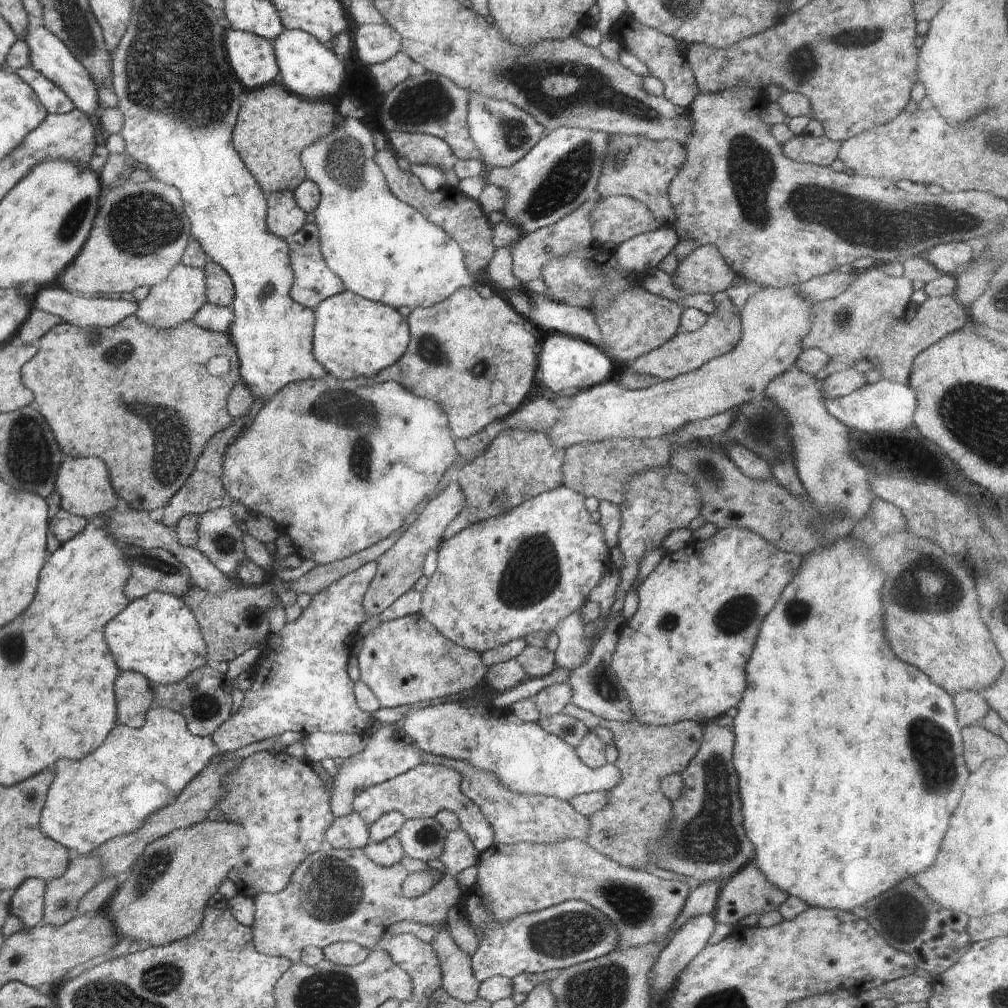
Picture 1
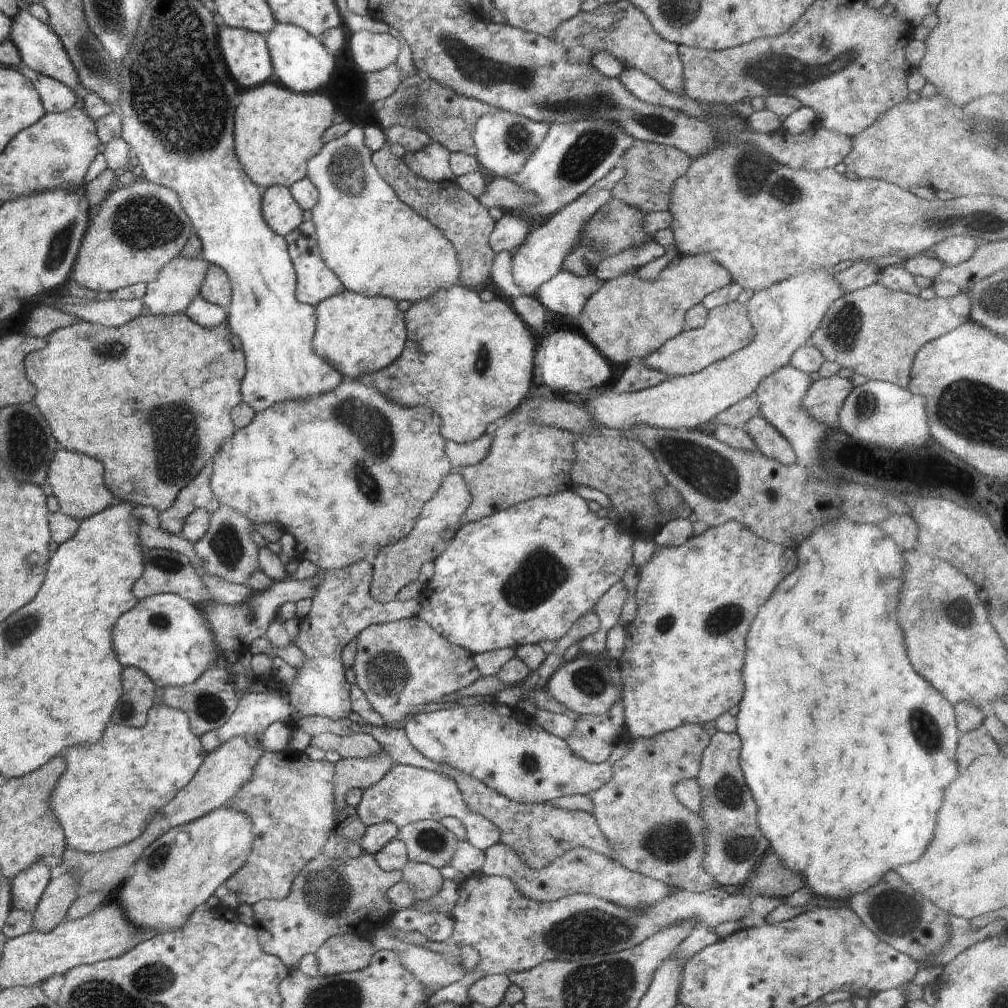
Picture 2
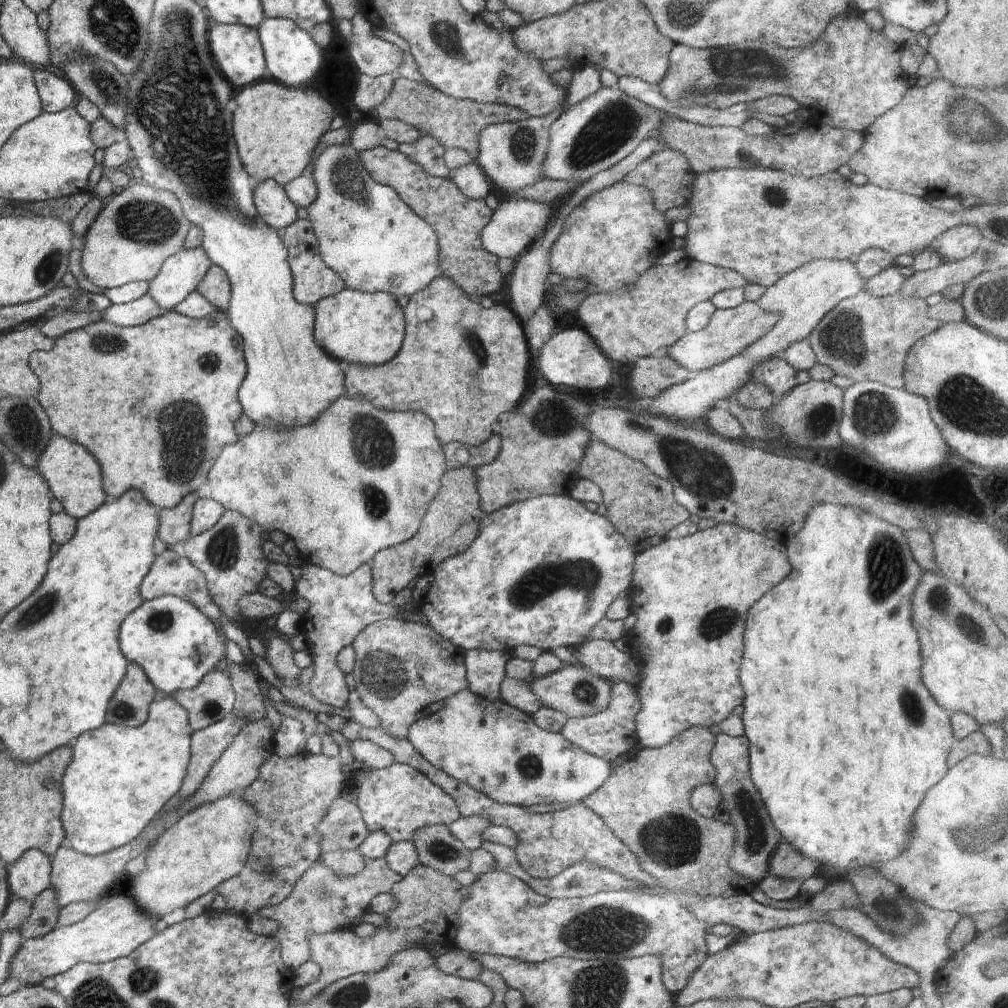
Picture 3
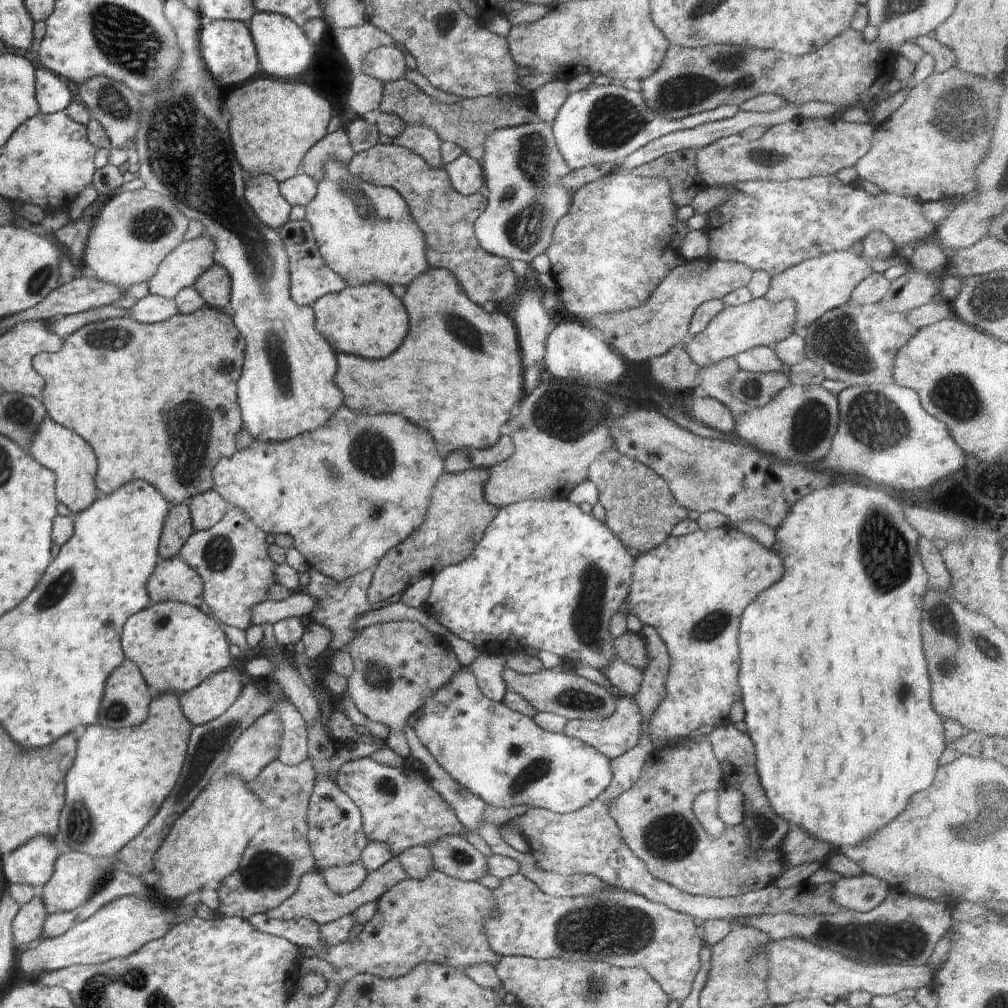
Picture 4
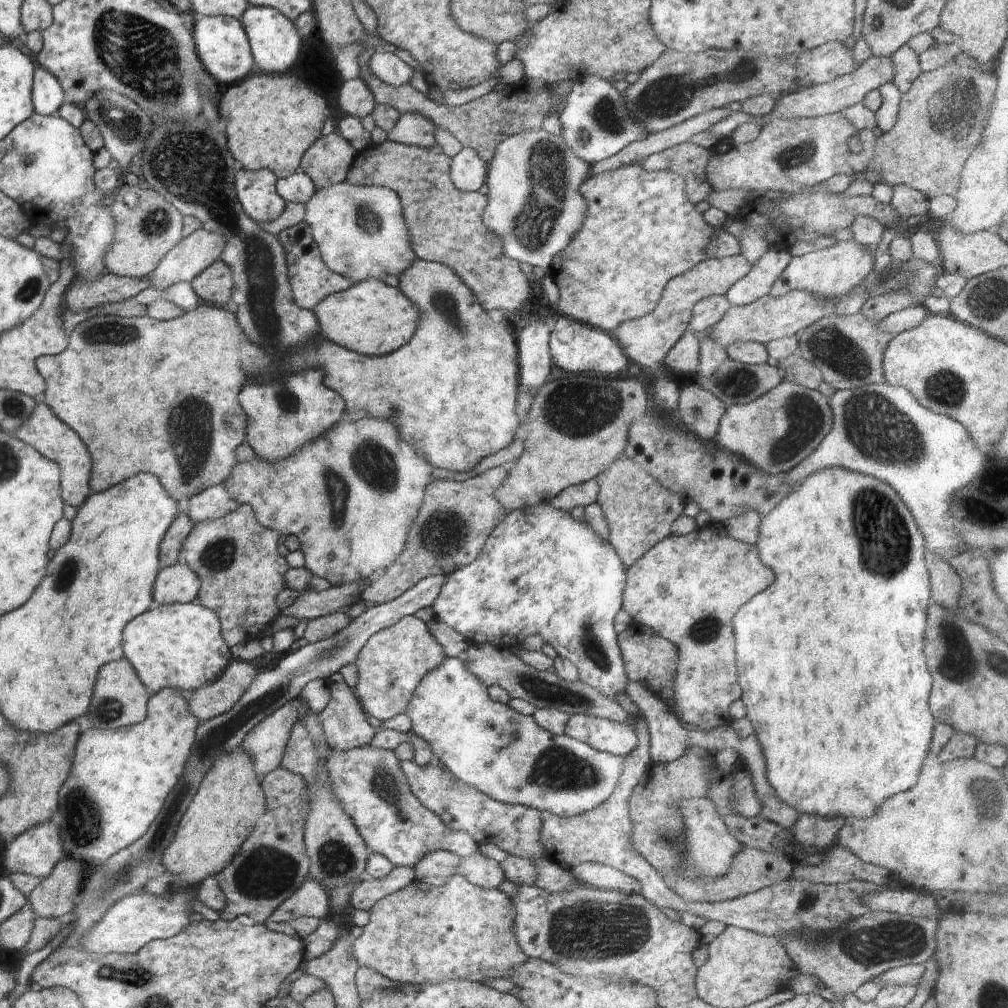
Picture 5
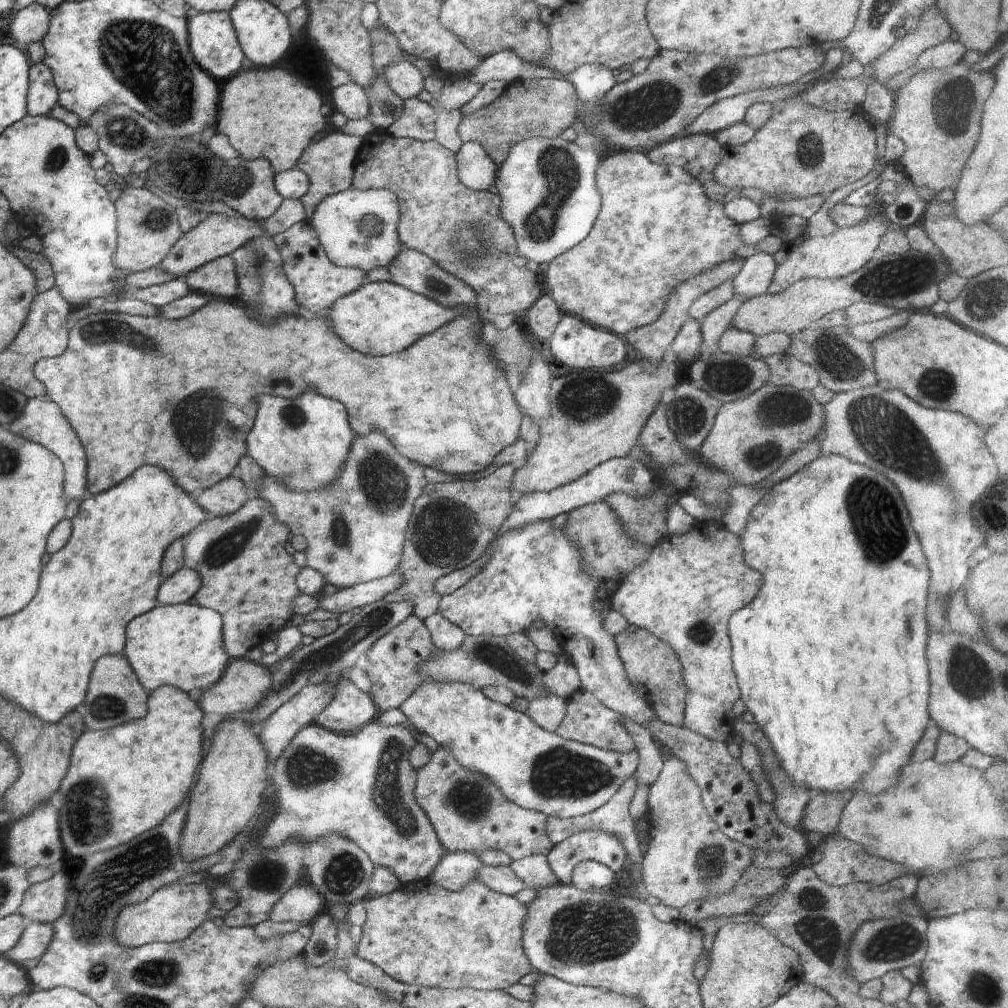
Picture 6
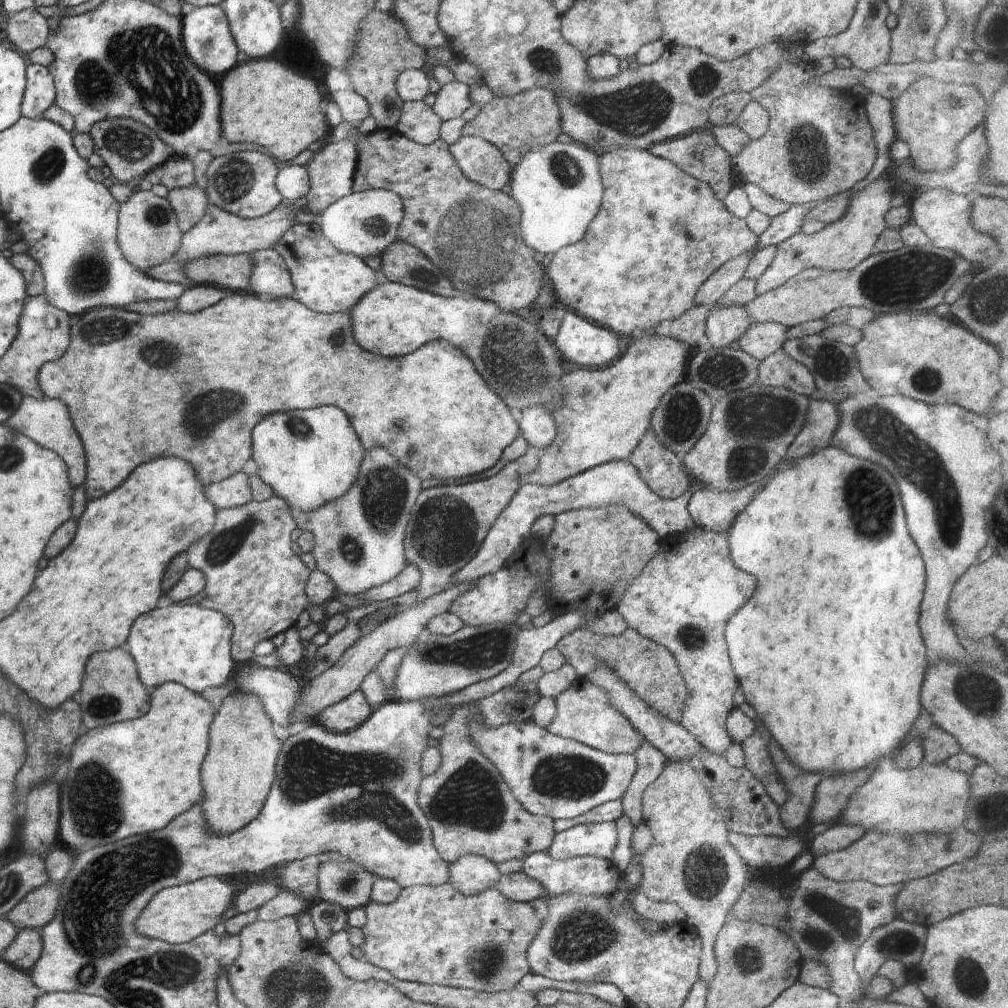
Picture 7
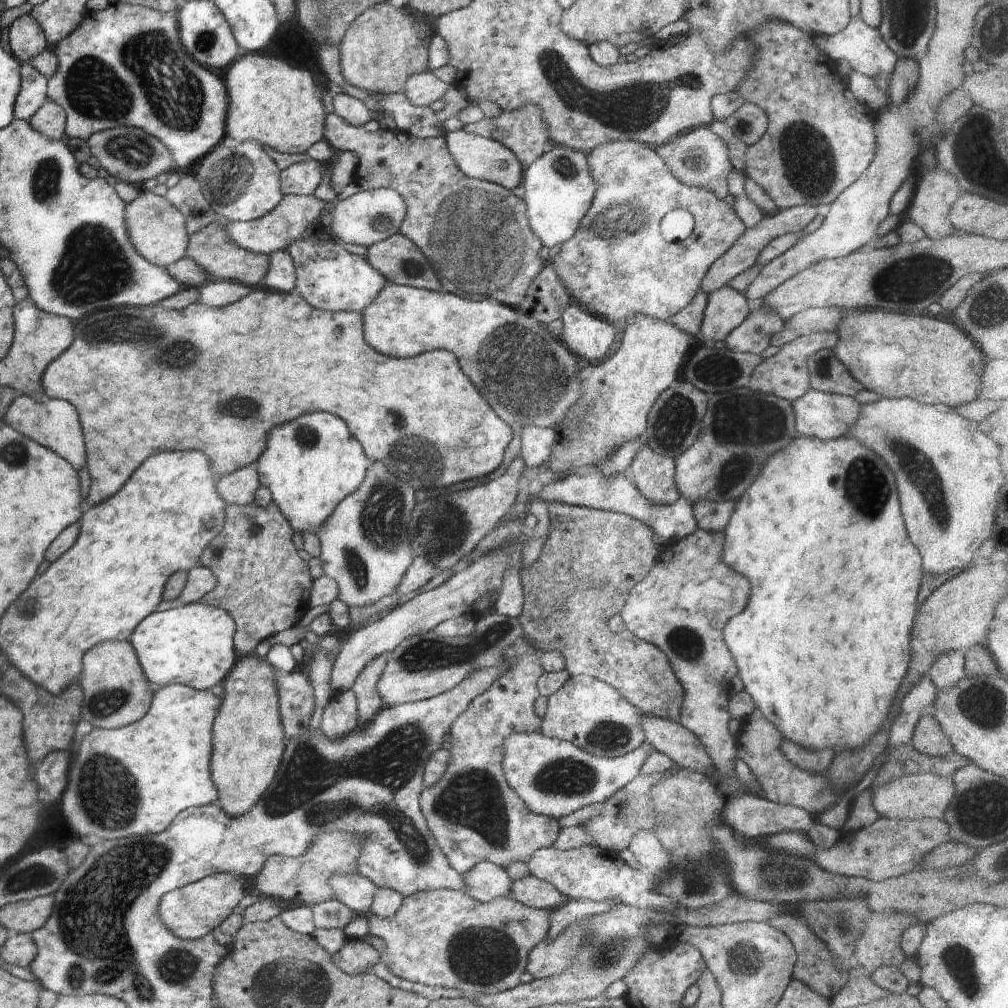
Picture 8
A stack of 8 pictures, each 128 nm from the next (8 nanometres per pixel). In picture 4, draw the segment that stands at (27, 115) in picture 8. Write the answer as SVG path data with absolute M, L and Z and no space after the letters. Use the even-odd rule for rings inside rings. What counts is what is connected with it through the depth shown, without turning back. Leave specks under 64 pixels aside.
M41 67L36 75L39 112L52 114L64 111L72 102L71 87L54 72Z

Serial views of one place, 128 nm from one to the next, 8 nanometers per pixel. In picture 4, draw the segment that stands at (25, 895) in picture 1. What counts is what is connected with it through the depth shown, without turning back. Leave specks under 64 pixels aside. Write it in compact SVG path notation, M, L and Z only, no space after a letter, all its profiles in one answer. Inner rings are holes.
M36 836L18 850L4 855L4 876L7 876L9 883L42 889L54 872L56 857L63 852L56 836Z

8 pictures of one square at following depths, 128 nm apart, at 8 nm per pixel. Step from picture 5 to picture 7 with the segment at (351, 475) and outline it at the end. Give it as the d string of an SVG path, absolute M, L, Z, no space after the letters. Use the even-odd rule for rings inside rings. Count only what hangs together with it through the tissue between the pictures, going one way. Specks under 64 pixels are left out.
M374 447L372 450L365 450L358 478L344 496L310 512L298 508L291 509L297 528L308 530L314 536L314 550L311 553L316 561L316 568L331 578L336 592L345 595L364 594L373 587L388 583L402 572L408 564L404 557L404 535L410 510L420 490L422 490L420 478L416 478L394 456L390 456L388 450Z

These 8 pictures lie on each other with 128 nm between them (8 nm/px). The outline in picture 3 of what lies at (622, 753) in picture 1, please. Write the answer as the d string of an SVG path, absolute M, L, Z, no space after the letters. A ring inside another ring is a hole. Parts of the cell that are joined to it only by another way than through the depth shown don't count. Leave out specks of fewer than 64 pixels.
M690 727L662 748L637 748L624 764L611 770L608 780L598 790L584 798L584 804L596 812L616 838L637 856L640 868L652 874L666 891L715 897L752 894L758 888L756 882L738 876L728 866L736 840L733 825L724 824L717 818L704 818L690 806L690 791L716 780L716 768L710 760L715 737L709 728Z

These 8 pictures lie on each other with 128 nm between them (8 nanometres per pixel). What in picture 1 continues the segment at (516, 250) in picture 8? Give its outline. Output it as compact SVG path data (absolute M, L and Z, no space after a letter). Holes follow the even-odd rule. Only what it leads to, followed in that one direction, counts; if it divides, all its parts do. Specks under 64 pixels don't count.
M391 148L382 151L376 151L375 162L384 173L384 178L390 192L401 200L415 208L426 220L439 226L452 240L462 248L466 268L472 276L478 276L479 273L488 268L490 260L494 258L495 246L493 245L493 226L488 221L488 215L482 210L477 200L471 200L456 187L453 190L447 186L430 192L424 188L418 177L411 172L406 172L398 167L397 157Z

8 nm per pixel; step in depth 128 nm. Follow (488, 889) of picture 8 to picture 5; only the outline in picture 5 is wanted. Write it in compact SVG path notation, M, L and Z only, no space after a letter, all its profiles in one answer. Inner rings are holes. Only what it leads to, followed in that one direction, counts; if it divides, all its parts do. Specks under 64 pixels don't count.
M441 849L430 852L413 867L415 879L426 885L444 885L457 875L461 858L458 854Z

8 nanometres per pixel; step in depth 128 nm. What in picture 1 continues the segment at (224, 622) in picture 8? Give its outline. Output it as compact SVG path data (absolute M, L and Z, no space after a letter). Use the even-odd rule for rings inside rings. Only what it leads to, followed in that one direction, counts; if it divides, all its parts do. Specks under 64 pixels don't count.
M151 592L142 599L130 600L129 605L120 614L112 618L112 624L108 624L108 632L104 632L104 636L108 636L108 644L112 644L111 653L119 670L139 672L147 676L153 685L180 682L190 672L194 672L196 668L212 664L207 657L207 645L204 642L197 620L190 612L187 604L184 604L183 597L170 593Z

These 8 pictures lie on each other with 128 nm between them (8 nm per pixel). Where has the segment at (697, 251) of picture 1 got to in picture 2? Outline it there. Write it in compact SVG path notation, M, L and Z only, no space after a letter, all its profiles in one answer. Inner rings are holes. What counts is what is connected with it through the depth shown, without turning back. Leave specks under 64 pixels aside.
M676 255L663 265L654 280L642 280L638 274L625 274L608 279L586 302L579 318L575 321L578 330L610 360L612 364L626 364L636 359L645 359L665 342L685 330L684 316L689 308L701 302L710 292L720 290L733 282L731 274L710 256Z

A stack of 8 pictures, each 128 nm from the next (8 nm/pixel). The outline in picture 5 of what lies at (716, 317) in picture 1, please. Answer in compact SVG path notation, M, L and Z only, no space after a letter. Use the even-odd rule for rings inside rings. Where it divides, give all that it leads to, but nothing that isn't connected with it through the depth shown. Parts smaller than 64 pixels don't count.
M789 291L785 296L770 297L769 295L756 300L747 306L732 305L728 313L709 330L709 338L717 341L724 349L738 342L758 342L766 345L775 339L798 336L808 326L816 323L830 312L836 301L822 301L808 292Z

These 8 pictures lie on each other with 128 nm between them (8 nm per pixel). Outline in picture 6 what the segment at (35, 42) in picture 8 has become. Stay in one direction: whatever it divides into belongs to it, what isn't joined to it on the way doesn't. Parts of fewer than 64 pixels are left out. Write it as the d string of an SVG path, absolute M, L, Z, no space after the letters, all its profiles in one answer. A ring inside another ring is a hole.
M34 2L12 15L10 34L19 46L43 41L51 24L51 14L40 3Z

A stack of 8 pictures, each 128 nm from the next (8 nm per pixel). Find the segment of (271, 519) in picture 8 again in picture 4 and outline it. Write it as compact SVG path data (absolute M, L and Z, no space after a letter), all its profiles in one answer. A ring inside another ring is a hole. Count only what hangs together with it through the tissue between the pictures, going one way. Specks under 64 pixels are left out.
M230 505L214 526L194 531L177 555L203 580L203 601L219 622L247 630L252 626L251 608L268 599L268 588L276 584L278 565L268 556L267 533L260 530L243 510Z

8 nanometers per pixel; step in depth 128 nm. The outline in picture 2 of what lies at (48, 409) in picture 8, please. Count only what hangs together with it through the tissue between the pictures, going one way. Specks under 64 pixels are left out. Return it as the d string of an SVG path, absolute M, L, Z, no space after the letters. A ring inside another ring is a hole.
M63 447L55 452L45 486L50 494L58 498L61 511L79 521L90 519L91 516L115 503L111 489L106 485L106 466L103 461L96 460L95 457L88 458L84 453Z

